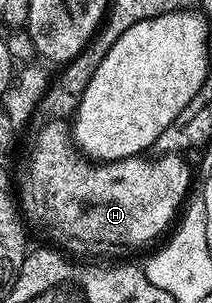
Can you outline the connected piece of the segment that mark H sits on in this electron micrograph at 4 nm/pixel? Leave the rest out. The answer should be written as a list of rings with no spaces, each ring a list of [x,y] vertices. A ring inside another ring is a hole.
[[[49,120],[38,127],[39,133],[31,144],[31,157],[27,160],[27,185],[23,188],[23,200],[21,196],[21,208],[28,221],[31,219],[33,223],[67,240],[96,244],[99,248],[143,248],[172,227],[192,191],[191,168],[183,161],[182,155],[163,154],[159,156],[160,160],[150,160],[150,155],[140,154],[124,160],[95,163],[77,151],[73,128],[67,120]]]

